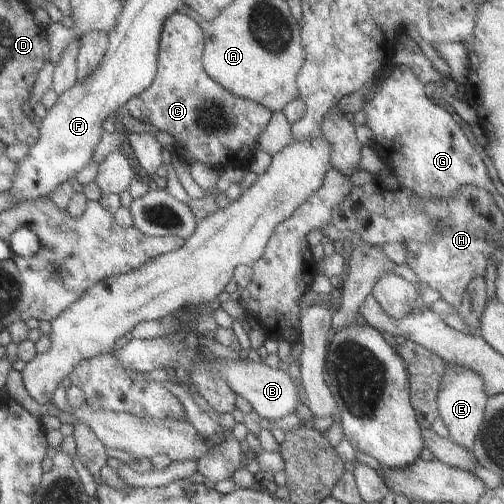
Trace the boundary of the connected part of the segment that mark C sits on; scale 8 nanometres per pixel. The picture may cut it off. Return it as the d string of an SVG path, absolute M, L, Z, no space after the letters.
M181 11L171 12L161 26L153 80L123 108L139 120L171 134L174 153L186 162L201 162L224 169L230 162L248 158L256 149L257 138L267 126L271 111L260 104L233 96L213 82L201 64L203 32Z

